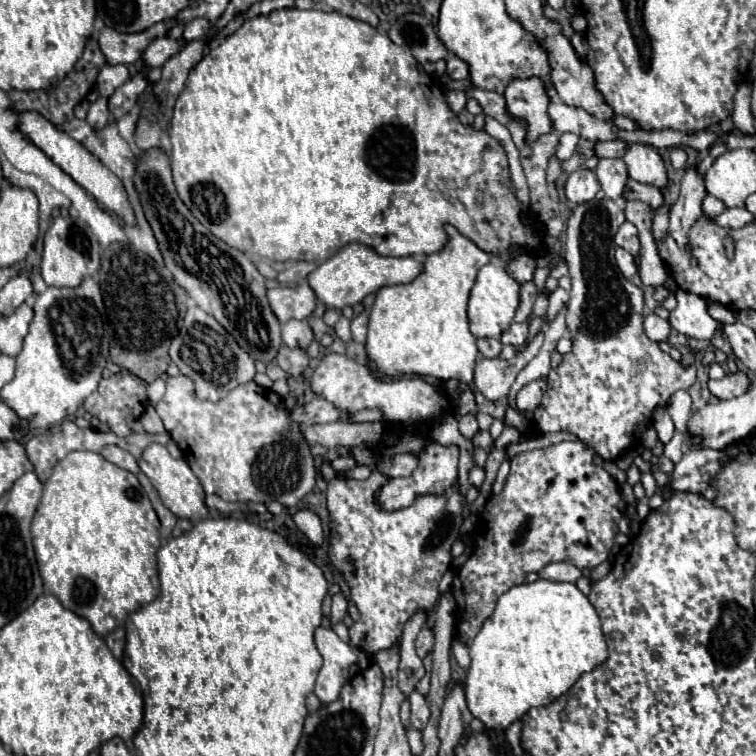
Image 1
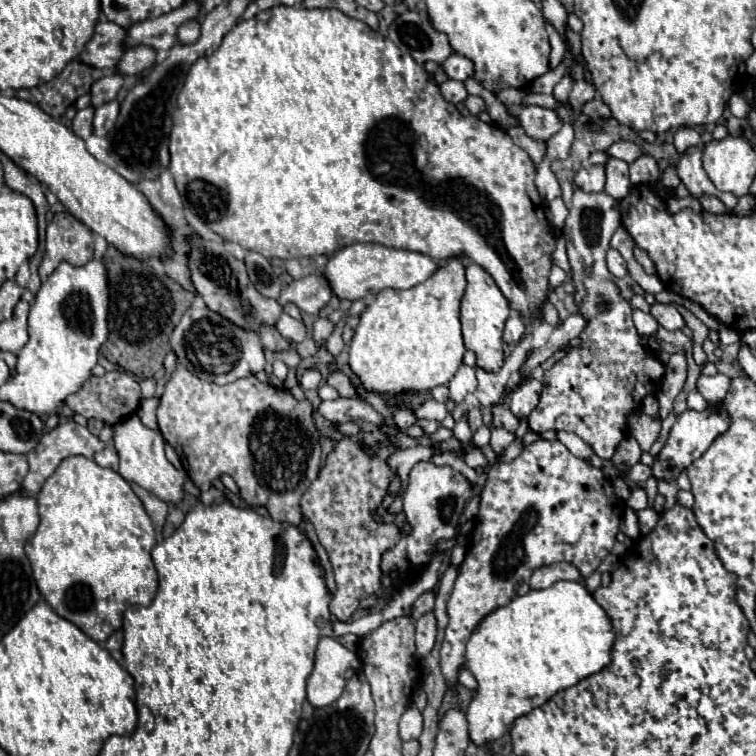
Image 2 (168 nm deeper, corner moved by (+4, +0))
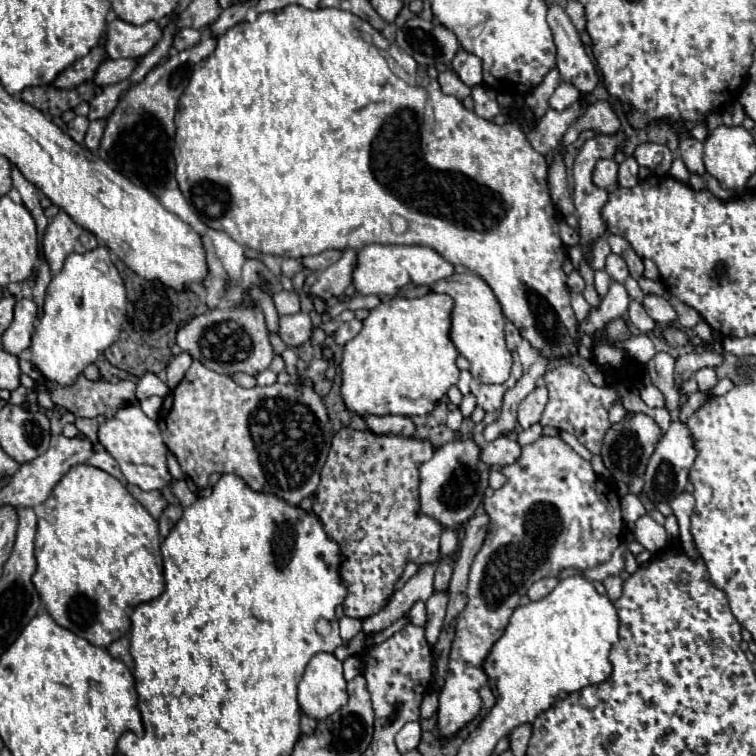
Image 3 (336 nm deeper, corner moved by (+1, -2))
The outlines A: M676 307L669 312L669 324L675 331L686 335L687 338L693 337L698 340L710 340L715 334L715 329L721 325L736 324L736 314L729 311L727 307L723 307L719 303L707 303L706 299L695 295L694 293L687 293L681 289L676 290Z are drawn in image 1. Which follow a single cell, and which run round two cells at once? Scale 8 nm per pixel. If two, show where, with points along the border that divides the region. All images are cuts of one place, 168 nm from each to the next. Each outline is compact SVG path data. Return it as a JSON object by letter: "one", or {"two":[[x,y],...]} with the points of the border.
{"A":{"two":[[708,303],[706,305],[706,312],[720,325]]}}

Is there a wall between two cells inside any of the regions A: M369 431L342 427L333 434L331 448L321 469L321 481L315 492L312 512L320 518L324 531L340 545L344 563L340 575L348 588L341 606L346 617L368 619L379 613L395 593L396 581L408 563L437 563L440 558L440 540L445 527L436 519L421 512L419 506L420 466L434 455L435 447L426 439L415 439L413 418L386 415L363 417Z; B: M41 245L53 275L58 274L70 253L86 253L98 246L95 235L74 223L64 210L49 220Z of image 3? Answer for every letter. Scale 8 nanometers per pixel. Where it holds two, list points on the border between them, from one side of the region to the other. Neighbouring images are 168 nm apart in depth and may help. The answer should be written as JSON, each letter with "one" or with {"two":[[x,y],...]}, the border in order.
{"A":{"two":[[369,431],[379,434],[413,436]]},"B":"one"}

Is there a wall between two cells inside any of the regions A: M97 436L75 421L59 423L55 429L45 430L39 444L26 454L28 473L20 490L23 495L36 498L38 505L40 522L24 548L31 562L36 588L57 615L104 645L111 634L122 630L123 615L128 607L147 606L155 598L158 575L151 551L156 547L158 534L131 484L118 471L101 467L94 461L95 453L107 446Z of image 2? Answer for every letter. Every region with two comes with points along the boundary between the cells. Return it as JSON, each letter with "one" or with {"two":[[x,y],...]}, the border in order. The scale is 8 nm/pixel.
{"A":{"two":[[93,458],[82,454],[66,456],[44,481],[36,493],[36,497]]}}

